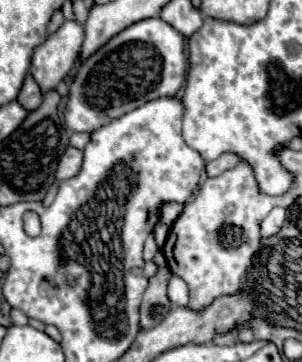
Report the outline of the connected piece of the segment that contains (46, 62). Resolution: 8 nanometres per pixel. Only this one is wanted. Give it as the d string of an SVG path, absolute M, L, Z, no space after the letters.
M64 21L64 25L48 35L48 39L36 47L32 55L30 73L34 81L48 93L48 89L56 89L56 85L68 75L72 69L76 55L84 41L84 29L76 21Z

